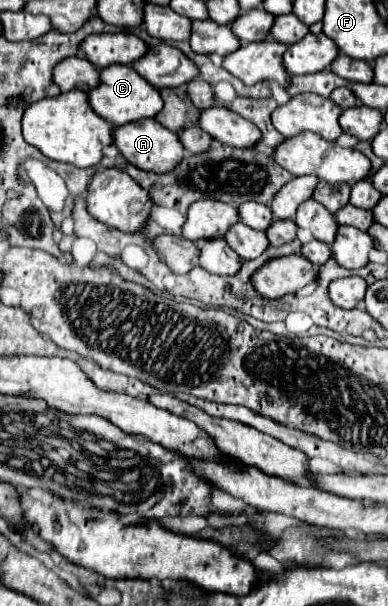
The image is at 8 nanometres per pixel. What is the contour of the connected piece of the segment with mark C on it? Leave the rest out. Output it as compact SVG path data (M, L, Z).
M113 63L105 69L99 69L99 85L89 89L87 97L91 109L111 125L125 125L131 121L155 117L163 107L159 91L149 85L133 67L121 63Z

